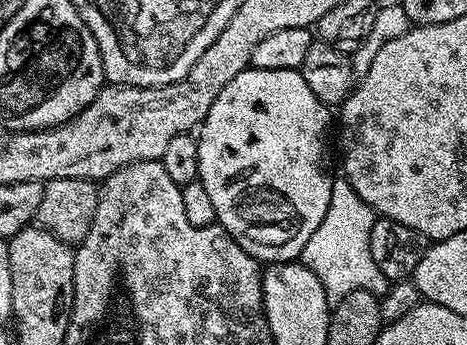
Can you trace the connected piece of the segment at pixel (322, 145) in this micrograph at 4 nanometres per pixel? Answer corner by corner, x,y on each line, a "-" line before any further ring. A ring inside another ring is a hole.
248,68
216,96
216,104
208,108
208,116
203,120
200,129
197,131
198,155
200,156
200,168
198,169
198,181
204,184
208,191
208,196
212,199
212,204
216,208
218,217
217,225
223,226
226,232
244,248
252,257
257,258
259,263
273,264
276,262
292,262
301,259
304,244
312,240
312,232
320,228
324,216
328,212
328,200
332,200
332,184
334,178
330,170
326,167
326,129
330,126
331,107
326,106
318,99
316,92
308,88
304,81
301,69
297,70
255,70

